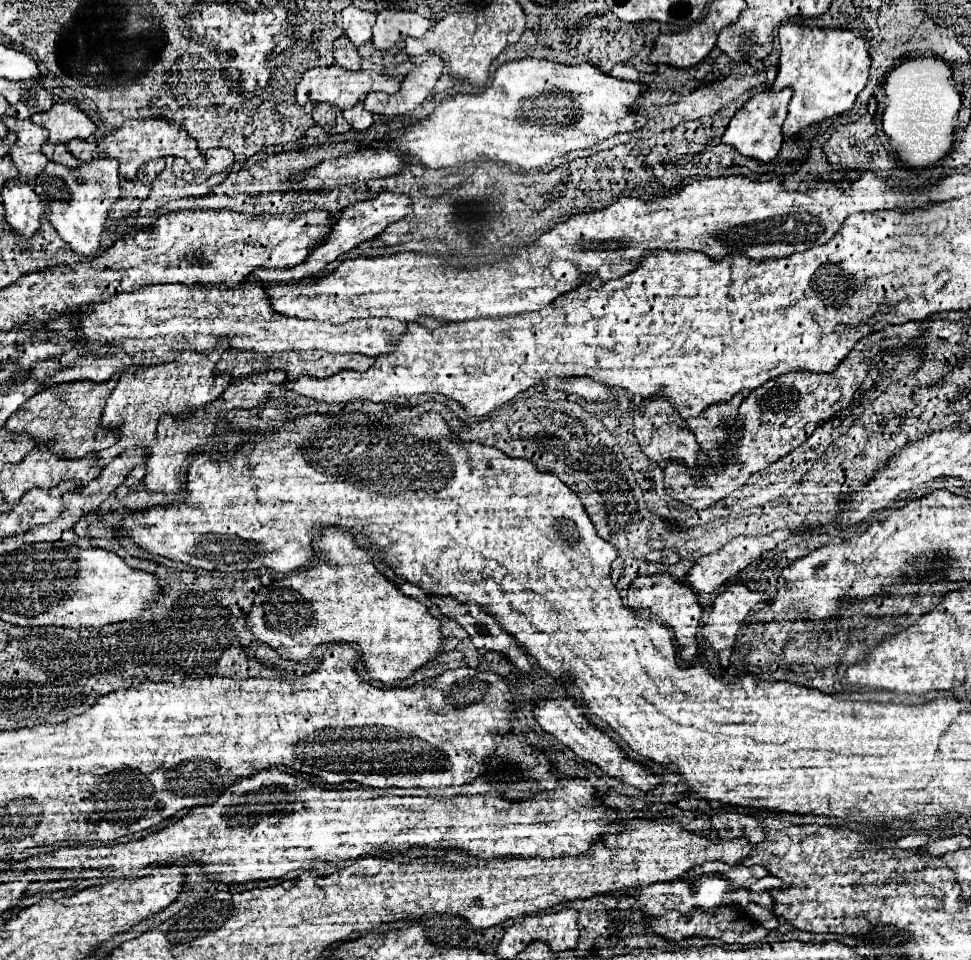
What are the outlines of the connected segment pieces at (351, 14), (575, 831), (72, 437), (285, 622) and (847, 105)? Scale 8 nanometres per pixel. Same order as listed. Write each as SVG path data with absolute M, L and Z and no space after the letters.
M353 5L343 9L343 29L355 47L371 41L373 25L375 25L375 13L361 11Z
M265 769L259 771L253 777L241 779L235 785L231 785L213 805L205 805L205 807L195 807L191 809L185 817L175 817L171 819L171 823L163 829L151 831L147 837L143 839L133 839L129 843L117 843L117 845L99 845L99 847L59 847L53 849L51 853L39 853L41 857L41 867L51 867L51 869L83 869L83 867L91 867L91 869L121 869L121 867L145 867L145 865L189 865L189 863L205 863L207 869L205 873L211 873L213 881L223 881L223 883L247 883L247 881L261 881L261 879L283 879L289 871L295 869L311 869L317 861L327 861L327 863L339 863L339 861L355 861L371 851L405 851L413 845L429 845L435 849L443 849L443 847L457 847L457 849L465 849L471 855L477 855L481 859L493 859L493 857L563 857L563 855L581 855L587 853L591 849L593 843L597 843L599 839L603 839L605 829L617 829L619 827L619 811L613 807L603 805L603 801L597 797L597 789L591 785L591 781L583 779L583 777L565 777L559 779L557 789L553 791L541 791L539 795L533 795L533 799L521 799L511 803L509 799L499 799L499 797L485 797L485 795L455 795L455 797L445 797L445 799L436 799L433 797L399 797L385 795L385 797L367 797L363 791L343 791L339 797L339 789L325 789L321 785L315 785L309 775L297 775L297 773L285 773L281 769Z
M115 375L111 381L105 383L93 383L93 381L75 381L65 383L59 387L49 387L35 395L31 401L27 401L17 415L11 415L7 419L5 427L9 427L9 433L23 433L35 439L37 447L51 447L51 453L57 453L61 459L83 459L89 453L99 453L107 447L111 447L119 435L113 431L103 431L99 427L103 407L107 401L107 395L115 387L119 375Z
M327 529L319 537L319 551L321 557L317 565L288 575L281 581L273 581L255 597L247 623L251 627L251 633L259 641L273 647L283 659L291 659L297 663L309 663L313 659L313 653L321 645L357 643L361 647L363 659L369 661L367 671L371 679L377 679L385 685L397 685L399 681L413 675L413 671L439 659L439 655L443 653L441 645L445 641L445 637L441 635L439 619L433 617L423 603L403 595L393 581L379 573L379 569L371 561L371 555L363 547L357 547L351 533Z
M787 23L779 27L779 39L781 61L771 91L777 93L785 87L793 91L789 101L789 115L783 123L785 139L795 139L813 123L853 109L857 95L867 83L871 65L871 57L867 53L869 45L861 35L843 29L813 29Z

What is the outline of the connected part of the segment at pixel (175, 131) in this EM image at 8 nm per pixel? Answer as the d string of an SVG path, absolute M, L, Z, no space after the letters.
M129 119L111 133L111 147L109 147L109 137L101 139L99 147L103 147L103 151L111 149L109 151L111 157L119 161L119 175L125 179L135 179L141 165L157 157L167 157L167 155L180 157L196 170L203 169L206 162L204 155L197 147L197 141L189 137L179 123L173 123L167 119L145 119L145 121Z

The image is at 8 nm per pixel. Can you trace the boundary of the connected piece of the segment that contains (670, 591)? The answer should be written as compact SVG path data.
M659 575L659 583L647 583L647 585L631 585L629 587L629 605L633 611L651 615L665 627L671 627L675 631L675 639L679 643L679 653L683 657L695 657L697 653L697 625L701 619L701 607L697 603L697 595L681 581L675 581L669 575Z

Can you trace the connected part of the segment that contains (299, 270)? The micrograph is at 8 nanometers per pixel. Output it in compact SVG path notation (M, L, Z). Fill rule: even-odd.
M381 193L379 197L375 197L371 201L353 203L343 209L341 217L335 219L335 227L331 229L331 235L327 235L327 243L323 243L323 247L315 247L315 251L311 251L311 255L303 263L299 263L291 269L263 269L261 267L261 269L255 269L247 277L247 281L253 279L253 281L263 281L263 283L299 283L305 277L315 277L329 263L333 263L337 257L351 251L359 243L377 237L389 223L395 223L409 213L411 213L411 199L407 195L397 195L397 193Z

